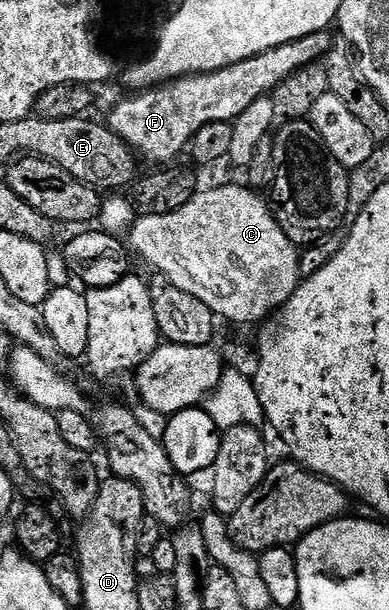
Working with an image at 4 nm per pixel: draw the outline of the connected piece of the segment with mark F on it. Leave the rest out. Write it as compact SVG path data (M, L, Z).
M328 30L316 31L307 37L299 37L295 41L287 41L287 45L279 45L275 49L267 49L247 61L239 61L230 67L224 67L218 71L205 71L201 75L186 75L174 79L164 85L158 85L152 89L142 90L134 99L125 99L107 118L108 127L117 134L121 140L132 149L142 160L150 159L153 165L169 165L181 150L190 146L191 140L203 125L211 125L215 121L232 123L257 99L266 98L277 86L291 77L300 67L306 67L312 63L321 63L331 46L330 32Z

